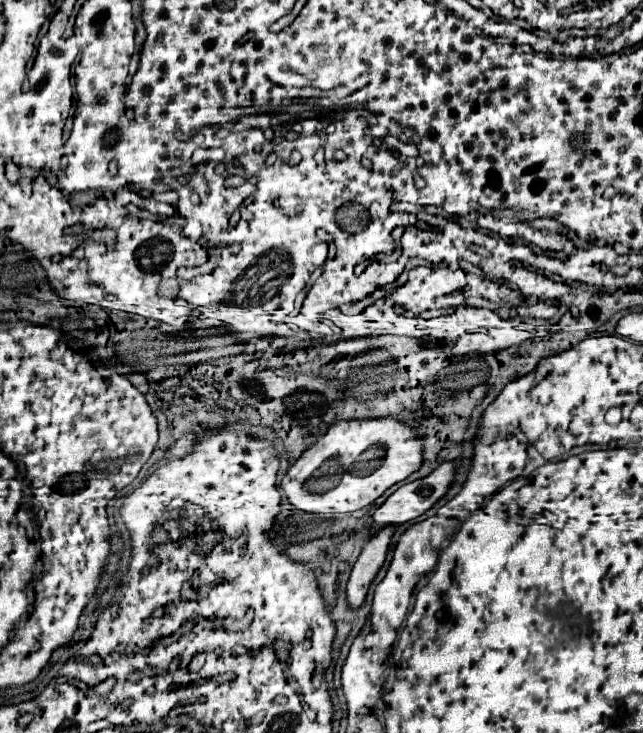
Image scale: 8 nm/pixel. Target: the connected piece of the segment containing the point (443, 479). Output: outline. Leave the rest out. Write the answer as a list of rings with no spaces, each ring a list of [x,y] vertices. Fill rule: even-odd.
[[[444,462],[426,478],[400,486],[382,506],[374,510],[374,524],[370,526],[370,534],[376,534],[386,526],[398,526],[422,516],[428,508],[434,506],[434,502],[438,502],[446,494],[448,486],[452,484],[452,476],[454,464]]]

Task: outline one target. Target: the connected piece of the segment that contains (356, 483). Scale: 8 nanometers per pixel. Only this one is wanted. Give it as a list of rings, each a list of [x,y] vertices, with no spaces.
[[[394,418],[380,420],[334,420],[328,432],[312,444],[282,478],[282,492],[292,508],[308,514],[344,514],[366,508],[376,502],[392,484],[406,480],[422,464],[422,442],[416,432]]]

